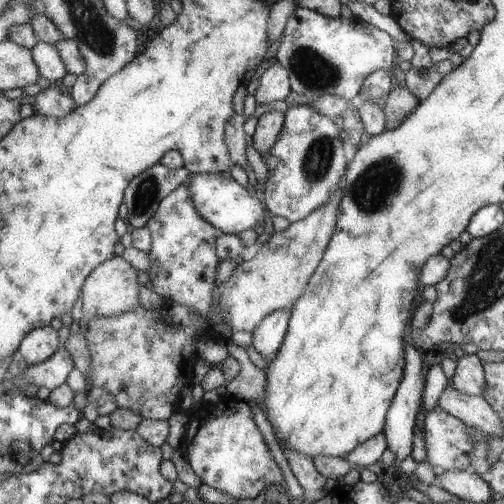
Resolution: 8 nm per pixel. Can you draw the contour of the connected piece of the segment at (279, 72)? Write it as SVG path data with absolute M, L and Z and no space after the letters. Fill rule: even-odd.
M278 62L260 76L260 84L254 92L257 104L271 104L285 100L291 93L291 83L288 72Z

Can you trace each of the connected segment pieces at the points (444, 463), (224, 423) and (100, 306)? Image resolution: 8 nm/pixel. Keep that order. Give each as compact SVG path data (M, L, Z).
M438 406L424 416L423 422L423 440L427 456L422 463L418 463L415 471L416 478L424 484L432 485L436 484L439 470L466 471L471 469L471 449L475 447L475 441L471 440L471 433L467 432L464 422Z
M226 395L216 404L203 403L193 408L188 417L180 450L207 491L222 491L236 501L254 500L263 488L283 480L281 469L255 424L254 412L248 402Z
M114 256L112 259L94 268L84 284L83 315L85 319L118 315L141 305L138 298L137 271L122 257Z

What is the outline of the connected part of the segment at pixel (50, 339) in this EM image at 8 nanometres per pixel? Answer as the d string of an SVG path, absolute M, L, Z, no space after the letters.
M50 325L38 327L23 339L15 355L18 360L24 358L28 366L45 362L62 348L58 336L59 332Z

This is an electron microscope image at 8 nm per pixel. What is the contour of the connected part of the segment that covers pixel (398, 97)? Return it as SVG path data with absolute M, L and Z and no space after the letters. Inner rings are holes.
M404 84L389 92L385 106L383 107L386 116L386 130L393 130L400 127L403 121L415 112L420 101L408 90Z

